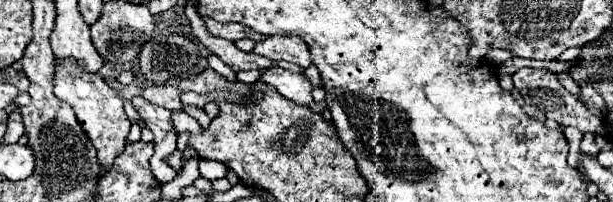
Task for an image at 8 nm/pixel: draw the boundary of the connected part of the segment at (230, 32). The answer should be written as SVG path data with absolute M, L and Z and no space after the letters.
M203 19L203 21L205 21L205 27L211 35L227 39L227 41L237 41L237 39L243 39L243 37L253 39L253 41L263 39L261 33L255 33L249 27L243 27L239 23L215 23L215 19Z

